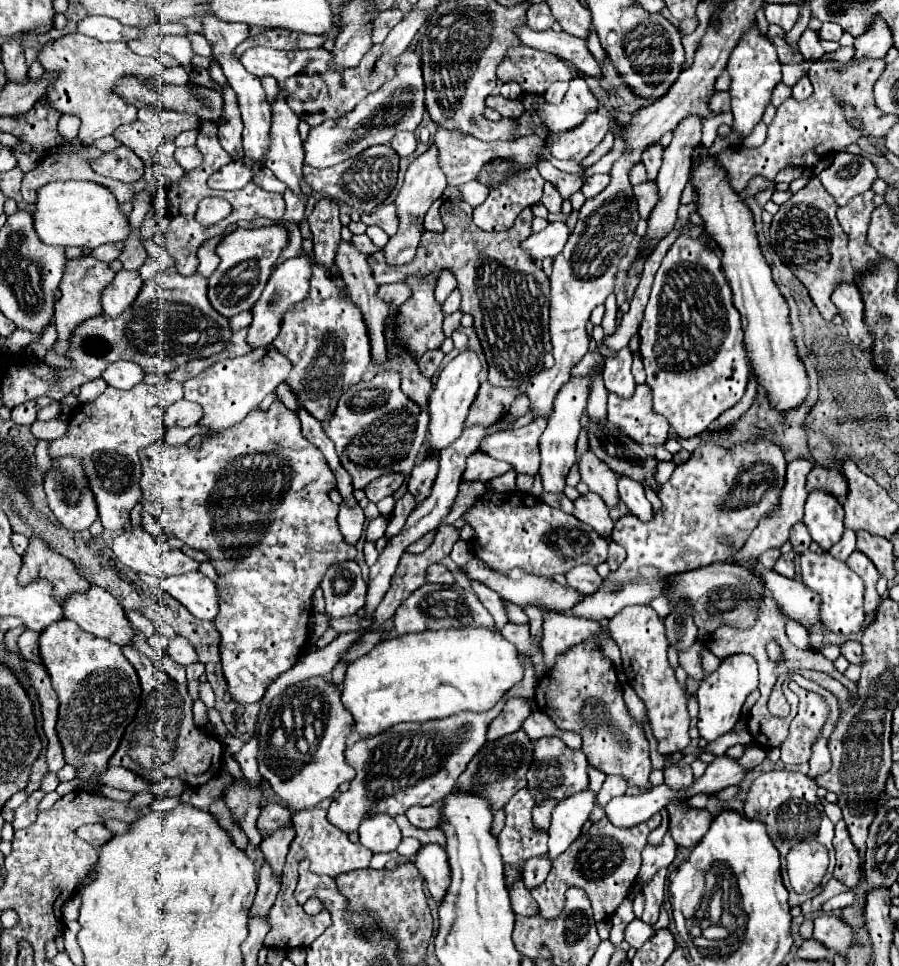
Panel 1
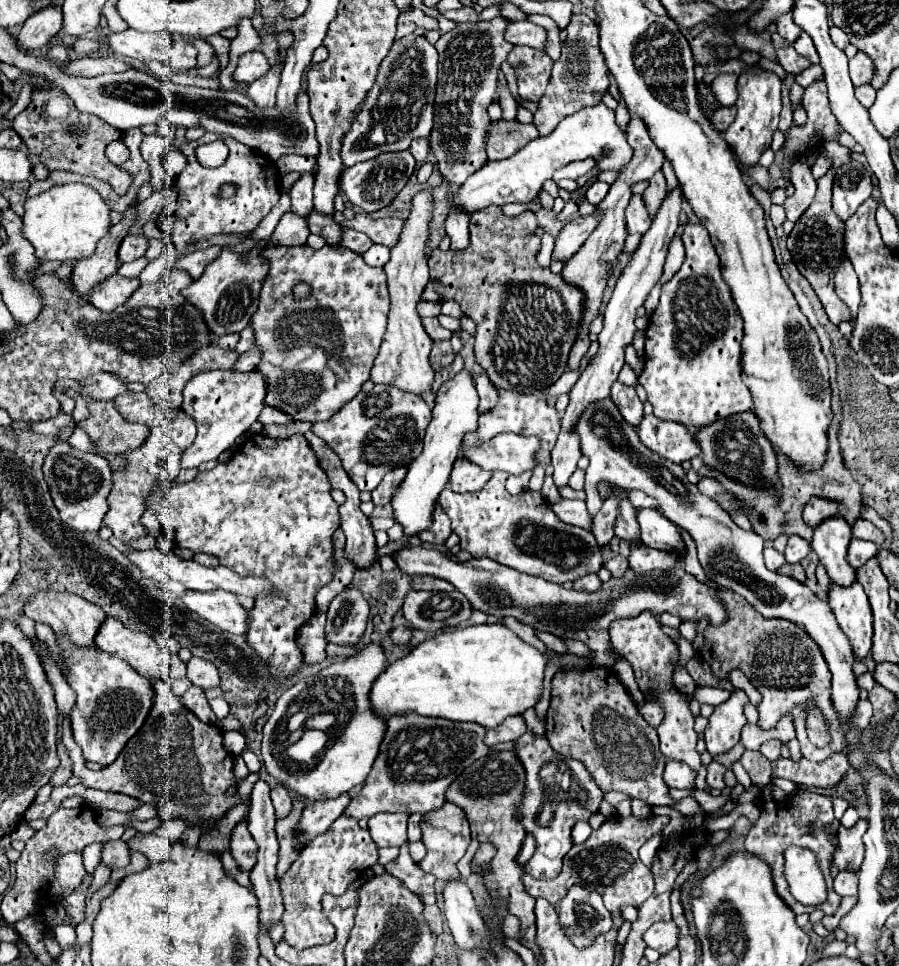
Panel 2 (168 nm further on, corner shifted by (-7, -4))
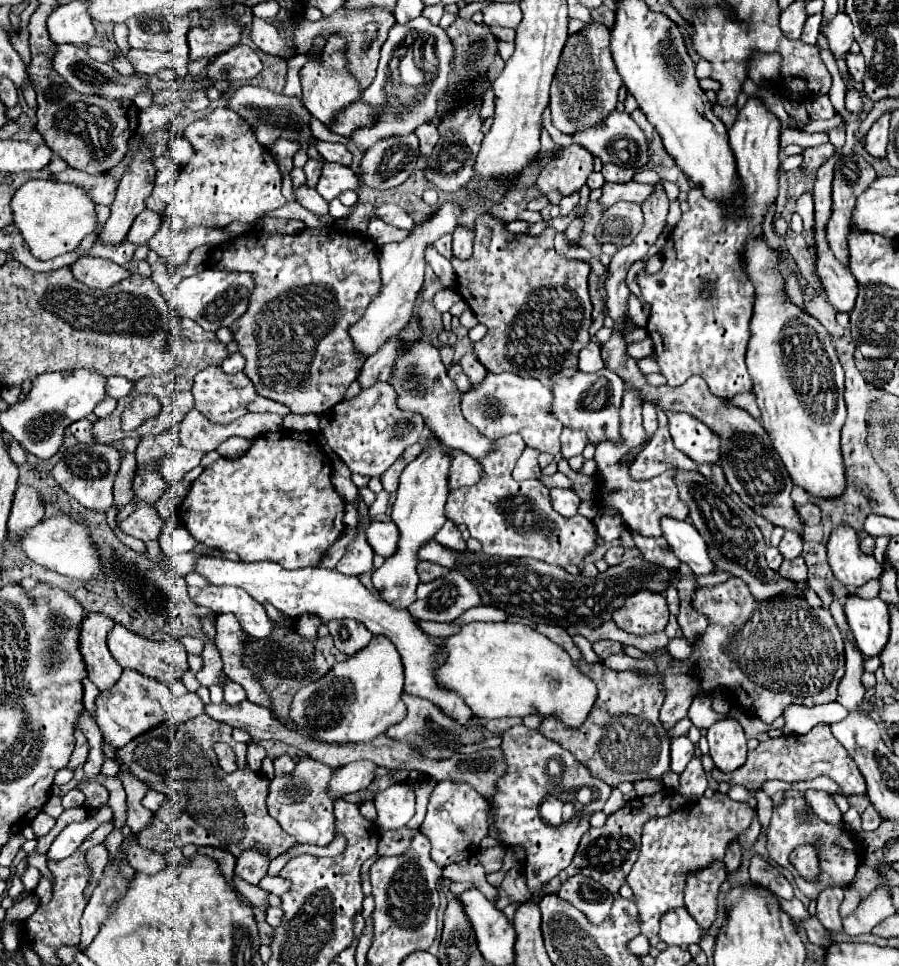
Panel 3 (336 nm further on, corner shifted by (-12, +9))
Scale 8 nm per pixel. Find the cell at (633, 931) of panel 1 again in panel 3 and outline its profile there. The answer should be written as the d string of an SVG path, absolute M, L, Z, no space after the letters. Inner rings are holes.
M685 907L671 909L661 917L661 931L659 939L667 945L681 945L687 947L691 943L699 943L703 939L703 931L693 921L689 911Z

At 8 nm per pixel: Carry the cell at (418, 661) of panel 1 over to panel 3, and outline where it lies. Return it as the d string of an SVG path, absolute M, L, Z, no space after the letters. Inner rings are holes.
M501 621L501 623L469 623L459 629L459 633L449 635L439 651L435 655L445 655L445 663L435 667L437 683L457 695L463 697L463 701L469 705L473 715L481 719L499 719L499 717L525 717L529 713L539 713L545 717L557 715L567 727L579 727L595 699L597 699L597 687L595 683L585 677L571 661L571 657L549 641L545 635L537 633L529 625L513 623L513 621Z

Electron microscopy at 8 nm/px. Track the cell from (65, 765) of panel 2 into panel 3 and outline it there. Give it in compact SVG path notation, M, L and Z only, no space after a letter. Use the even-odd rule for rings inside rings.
M75 731L75 749L73 749L73 755L67 763L67 769L75 771L79 765L83 765L87 759L87 751L89 751L89 745L87 745L85 735L81 731Z

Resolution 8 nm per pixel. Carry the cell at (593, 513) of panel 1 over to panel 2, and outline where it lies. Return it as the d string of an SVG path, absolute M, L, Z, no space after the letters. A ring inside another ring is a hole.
M560 500L556 504L552 504L554 514L572 526L580 526L580 528L590 528L592 520L590 514L586 510L586 504L582 500Z

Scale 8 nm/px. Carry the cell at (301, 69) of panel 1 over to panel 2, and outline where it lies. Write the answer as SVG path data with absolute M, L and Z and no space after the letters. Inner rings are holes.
M246 52L238 58L238 66L232 72L232 80L236 84L248 84L248 82L254 82L256 78L264 76L268 70L270 70L270 66L268 66L268 60L264 54Z

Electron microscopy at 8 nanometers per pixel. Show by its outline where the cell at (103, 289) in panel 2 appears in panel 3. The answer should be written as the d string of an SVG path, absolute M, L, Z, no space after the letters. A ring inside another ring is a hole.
M91 255L77 259L71 265L71 269L73 269L73 275L91 289L109 289L117 281L123 281L125 277L131 275L129 269L113 263L111 259L91 257Z

